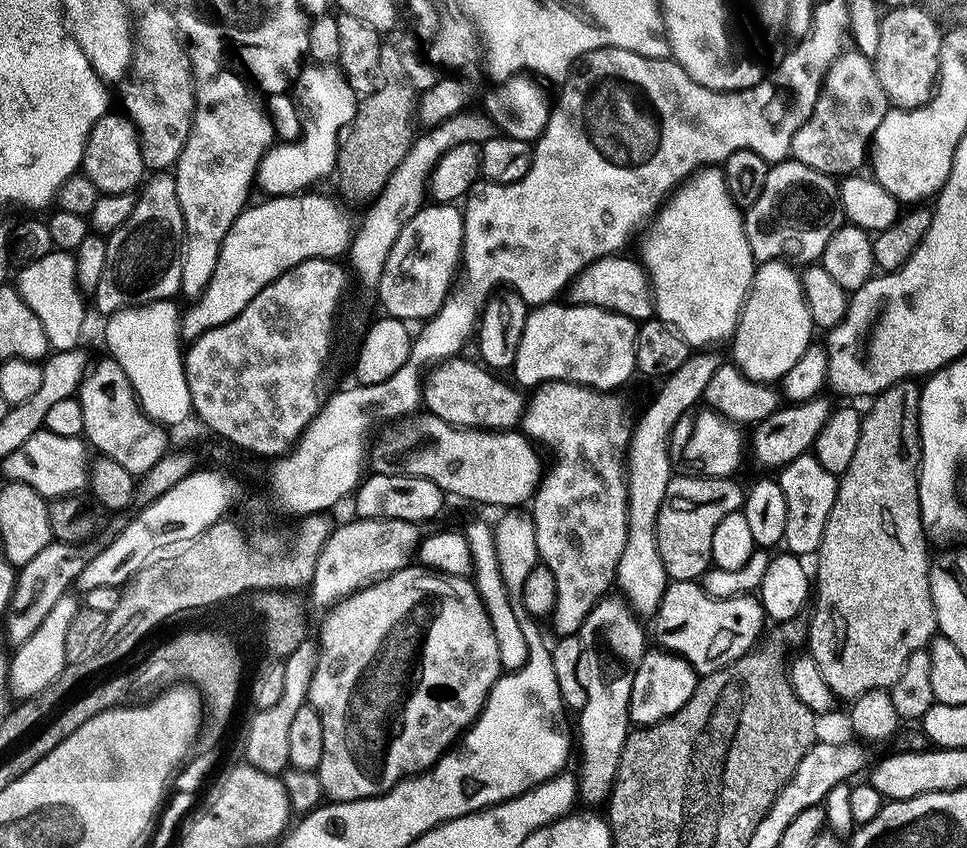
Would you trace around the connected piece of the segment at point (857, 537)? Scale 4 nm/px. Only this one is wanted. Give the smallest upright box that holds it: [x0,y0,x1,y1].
[806,382,938,702]

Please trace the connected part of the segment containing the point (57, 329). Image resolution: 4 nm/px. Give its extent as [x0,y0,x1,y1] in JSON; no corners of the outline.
[14,250,88,353]

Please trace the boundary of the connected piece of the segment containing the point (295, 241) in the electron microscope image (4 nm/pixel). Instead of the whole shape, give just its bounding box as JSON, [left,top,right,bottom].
[182,195,354,341]

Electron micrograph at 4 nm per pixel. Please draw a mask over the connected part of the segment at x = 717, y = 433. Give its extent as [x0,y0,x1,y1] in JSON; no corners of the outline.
[668,410,746,480]

